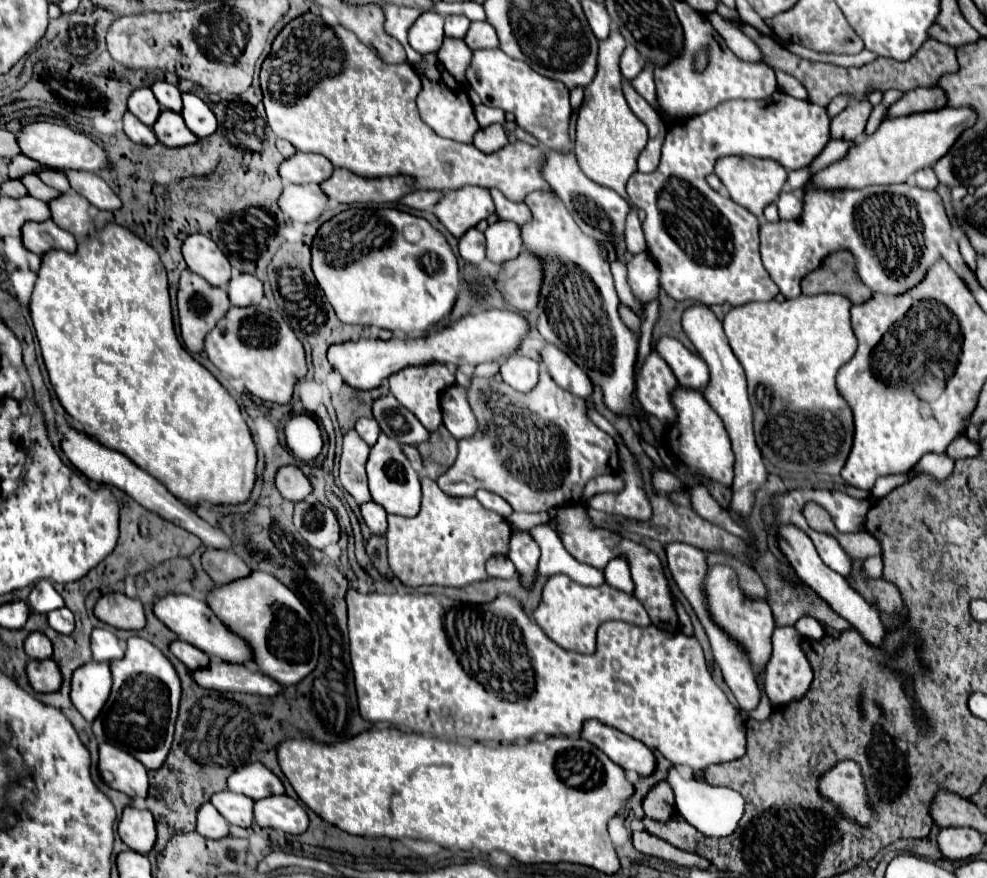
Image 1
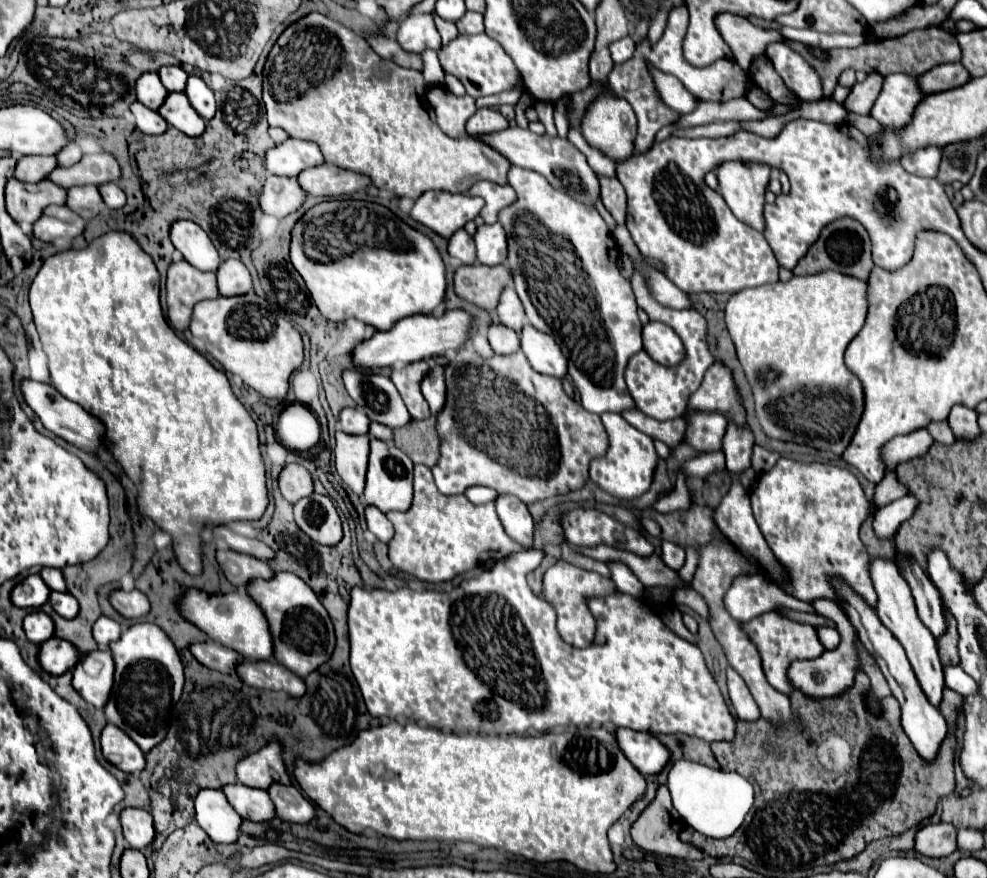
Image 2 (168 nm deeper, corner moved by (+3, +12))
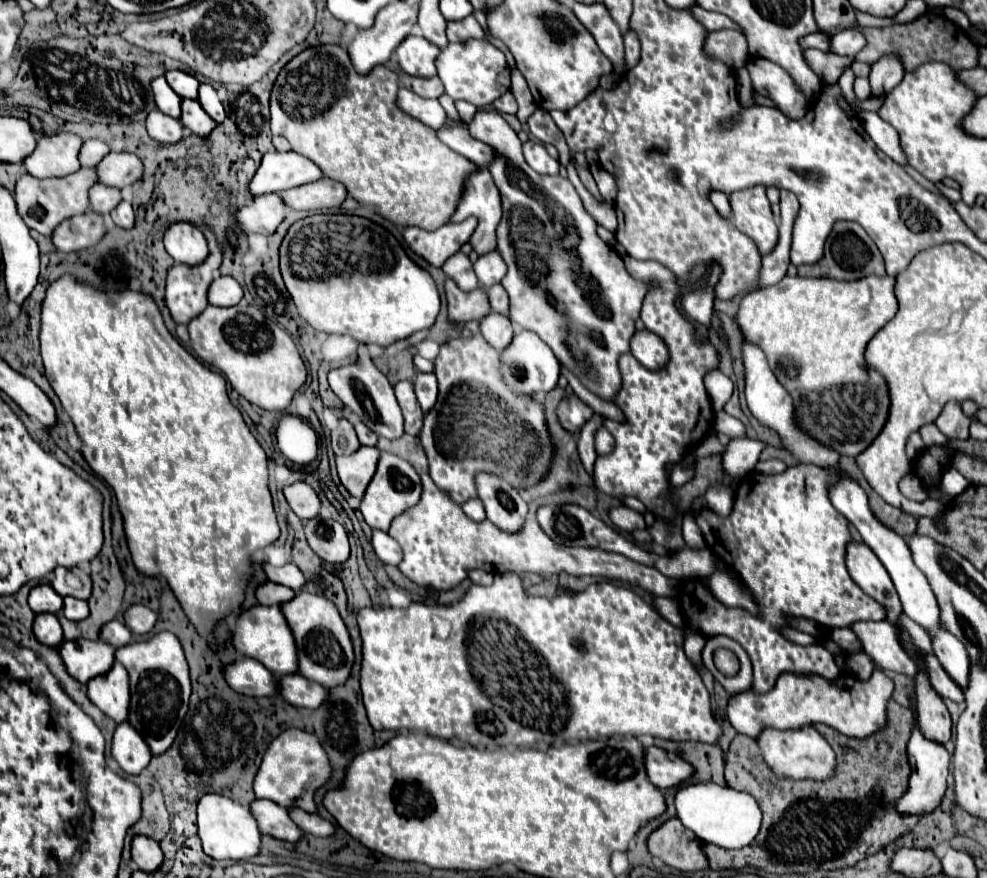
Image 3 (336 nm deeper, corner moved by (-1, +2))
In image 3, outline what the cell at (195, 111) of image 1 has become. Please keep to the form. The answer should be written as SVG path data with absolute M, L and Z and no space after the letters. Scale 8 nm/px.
M200 84L200 94L198 94L198 102L202 104L202 108L210 114L210 118L214 118L218 124L224 120L224 106L216 94L216 90L210 84Z

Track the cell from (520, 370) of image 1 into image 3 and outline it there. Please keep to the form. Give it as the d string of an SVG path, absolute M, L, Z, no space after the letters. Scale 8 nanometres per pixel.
M490 312L486 318L480 320L480 332L490 346L494 346L496 350L504 350L514 336L514 326L510 318Z

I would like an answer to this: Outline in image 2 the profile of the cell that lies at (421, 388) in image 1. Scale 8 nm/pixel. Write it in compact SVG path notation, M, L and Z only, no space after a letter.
M414 362L414 364L408 364L390 376L390 380L398 388L410 416L416 420L424 420L430 416L430 408L428 408L426 398L422 396L422 390L420 390L422 376L428 370L430 370L430 366L426 362Z

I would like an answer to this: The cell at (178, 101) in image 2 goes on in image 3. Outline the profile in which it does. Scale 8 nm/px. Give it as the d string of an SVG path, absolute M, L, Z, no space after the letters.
M190 98L182 100L182 118L180 120L186 128L190 128L196 136L202 136L202 138L208 136L216 126L216 122L202 110L200 102L190 100Z

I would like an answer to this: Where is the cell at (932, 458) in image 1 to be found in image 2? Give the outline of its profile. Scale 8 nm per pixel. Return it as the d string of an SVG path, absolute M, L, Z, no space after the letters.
M934 422L934 424L930 424L928 426L928 432L930 432L930 436L936 440L936 442L940 442L940 444L954 444L954 436L952 436L952 430L948 428L948 422Z

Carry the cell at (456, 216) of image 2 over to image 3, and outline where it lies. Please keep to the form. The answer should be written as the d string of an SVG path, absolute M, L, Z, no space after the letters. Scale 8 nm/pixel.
M466 218L460 224L444 224L442 228L434 232L426 232L420 228L406 228L404 240L410 246L414 254L424 258L430 266L440 268L452 254L460 250L462 244L466 244L476 230L476 218Z

